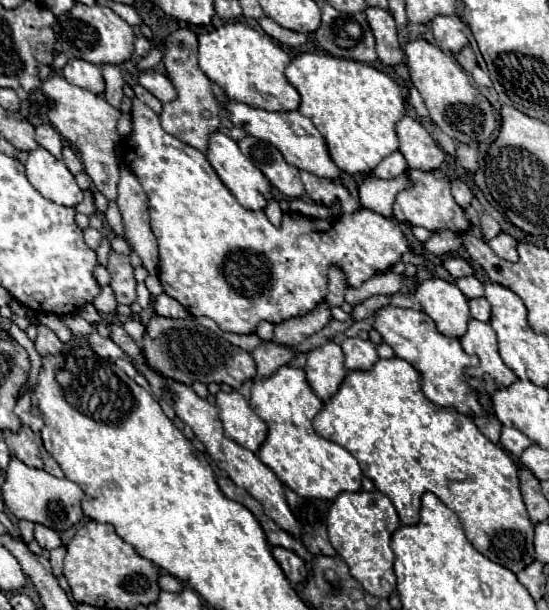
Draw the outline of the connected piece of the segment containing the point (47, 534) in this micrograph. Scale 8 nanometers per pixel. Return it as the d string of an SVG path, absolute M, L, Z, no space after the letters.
M36 525L36 529L34 529L34 539L38 541L38 545L40 545L42 549L48 549L48 551L58 549L58 547L62 545L58 533L52 531L52 529L48 529L48 527L44 527L44 525Z

